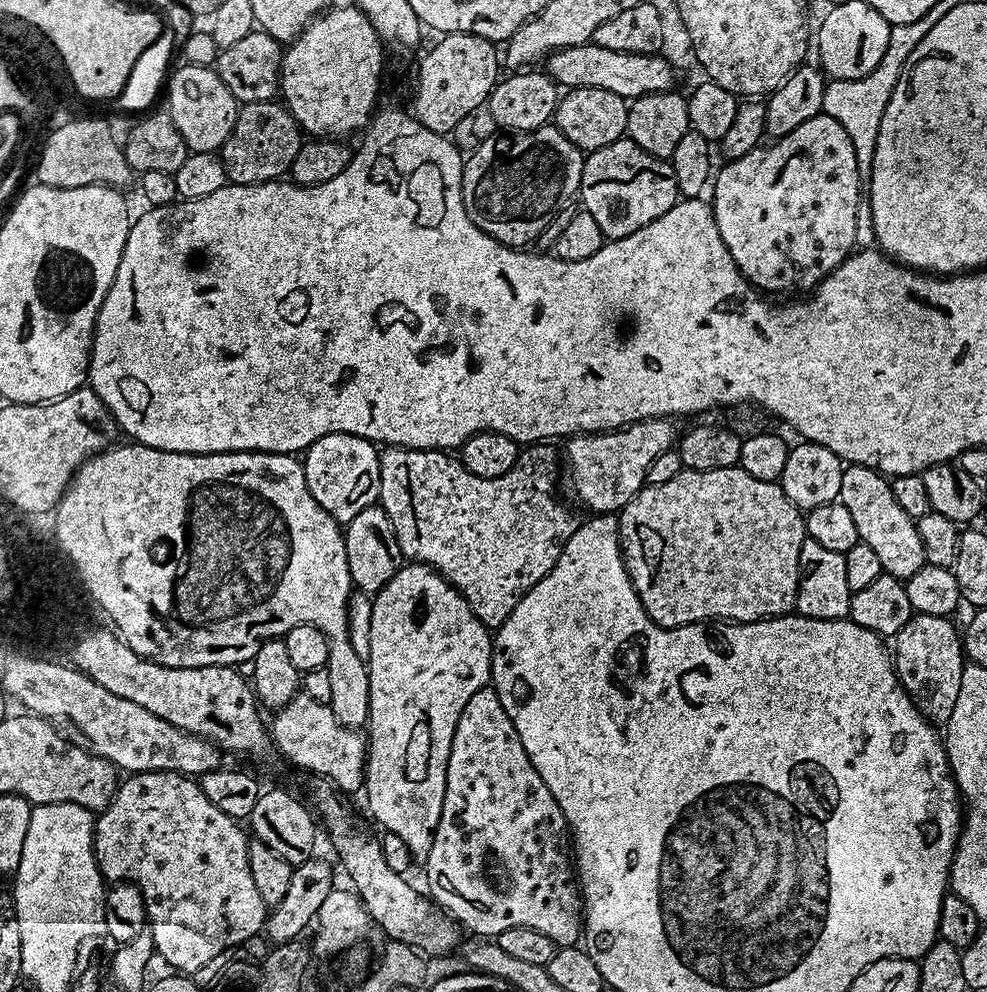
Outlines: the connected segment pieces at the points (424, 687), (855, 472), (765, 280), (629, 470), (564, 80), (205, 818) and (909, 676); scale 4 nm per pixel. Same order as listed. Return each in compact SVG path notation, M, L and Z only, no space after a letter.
M408 562L405 563L396 573L394 578L390 578L390 582L386 582L386 586L382 586L382 590L375 593L371 597L372 599L372 613L370 614L370 656L366 661L368 666L368 677L370 678L370 710L368 711L368 723L366 725L366 739L368 742L368 759L366 761L366 771L364 773L364 782L362 785L363 791L368 791L368 808L372 811L372 816L381 824L381 829L384 832L393 832L398 834L398 838L402 838L402 842L406 842L406 846L410 846L410 854L413 861L420 862L433 855L436 846L436 834L440 827L440 815L442 814L442 802L444 801L444 795L446 794L446 778L450 771L450 765L448 759L450 758L450 746L452 745L452 739L454 738L454 730L458 726L458 718L462 714L462 710L466 706L466 702L470 702L470 698L474 698L474 694L478 694L478 690L482 690L489 683L492 674L492 642L493 637L490 635L490 629L483 624L482 621L474 614L474 610L468 605L468 600L465 596L452 585L447 578L445 578L440 572L436 571L431 565L424 563Z
M861 464L845 467L839 501L846 506L846 510L850 510L861 541L871 546L874 554L878 554L878 562L882 562L887 575L907 582L925 564L922 538L916 529L916 521L910 519L898 502L894 502L891 483L875 468Z
M823 114L810 118L802 122L798 130L790 130L790 134L772 142L769 148L755 148L750 154L729 160L723 166L721 172L719 169L715 173L710 188L712 212L716 215L722 242L753 288L765 293L811 293L847 256L852 255L857 247L856 219L858 206L862 203L862 177L854 158L854 146L846 130L834 122L834 118Z
M659 416L658 418L654 418L653 420L640 420L638 423L625 425L623 428L616 429L613 432L604 432L604 433L581 433L578 436L571 437L567 441L566 454L564 450L564 458L568 460L568 470L570 472L570 484L572 486L572 490L575 496L588 508L591 513L594 514L614 514L618 511L621 511L625 505L629 503L640 492L641 488L645 485L647 481L647 475L649 466L654 462L654 458L658 458L658 454L662 454L663 452L669 451L677 443L678 440L678 431L676 432L676 428L671 419L665 418L663 416Z
M591 42L557 48L555 52L549 52L546 57L546 71L548 77L556 81L561 89L597 88L610 90L625 98L667 92L675 85L672 83L678 77L671 62L665 60L663 55L647 56L622 50L606 50L606 46L598 46Z
M137 772L129 775L127 779L128 781L126 781L125 784L123 781L123 783L119 785L115 796L112 797L112 801L108 804L107 808L103 809L103 811L101 811L94 820L94 831L96 833L96 861L100 866L100 873L104 875L105 881L131 882L140 887L140 892L142 895L144 895L144 901L148 907L148 924L150 925L150 931L153 934L153 946L155 948L155 952L162 956L162 958L168 964L169 969L175 970L180 974L196 974L196 971L198 971L199 968L206 967L207 964L215 958L215 956L220 956L224 951L227 950L227 948L232 948L235 946L235 944L240 944L243 942L243 940L250 939L251 936L259 930L259 928L261 931L261 929L265 927L266 909L264 907L264 903L262 902L262 898L258 898L258 890L254 887L254 877L250 875L250 858L248 857L249 837L247 835L244 836L243 830L240 829L243 827L241 827L241 825L234 818L230 818L226 814L222 814L222 810L218 810L218 806L214 806L214 802L210 802L210 798L206 798L206 794L202 794L199 783L197 783L193 777L185 776L183 772Z
M917 612L894 638L896 676L908 695L915 698L916 709L936 726L947 725L950 714L954 714L966 663L961 633L952 622L946 616Z

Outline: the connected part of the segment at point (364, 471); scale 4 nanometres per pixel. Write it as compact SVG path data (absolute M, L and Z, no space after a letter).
M345 432L326 434L307 448L302 463L306 486L314 502L318 502L318 506L322 506L322 510L341 525L348 525L361 510L379 501L380 452L373 441Z

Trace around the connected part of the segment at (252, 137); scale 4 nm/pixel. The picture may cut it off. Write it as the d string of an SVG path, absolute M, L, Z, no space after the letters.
M270 99L243 105L236 113L234 130L230 130L230 138L226 138L222 149L229 181L234 184L261 184L281 179L291 169L294 154L298 154L301 143L300 123L283 103Z

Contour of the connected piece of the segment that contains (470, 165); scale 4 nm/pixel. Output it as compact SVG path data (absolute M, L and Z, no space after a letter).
M555 126L535 128L529 132L510 132L488 136L464 161L462 198L466 214L482 232L490 234L500 244L523 249L539 238L554 214L580 190L585 153L576 148Z

